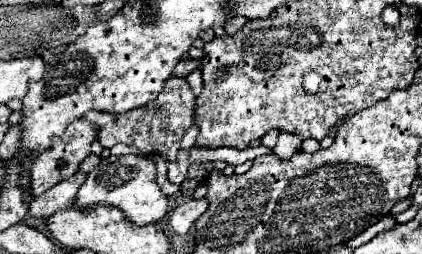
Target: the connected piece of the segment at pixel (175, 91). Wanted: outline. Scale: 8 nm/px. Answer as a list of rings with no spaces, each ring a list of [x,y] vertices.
[[[171,75],[161,89],[161,95],[153,103],[127,111],[125,115],[91,111],[89,115],[85,115],[85,119],[99,129],[99,143],[103,147],[113,147],[121,141],[143,153],[153,153],[167,157],[167,161],[175,161],[177,151],[181,149],[181,137],[193,125],[195,119],[195,95],[185,77]]]

